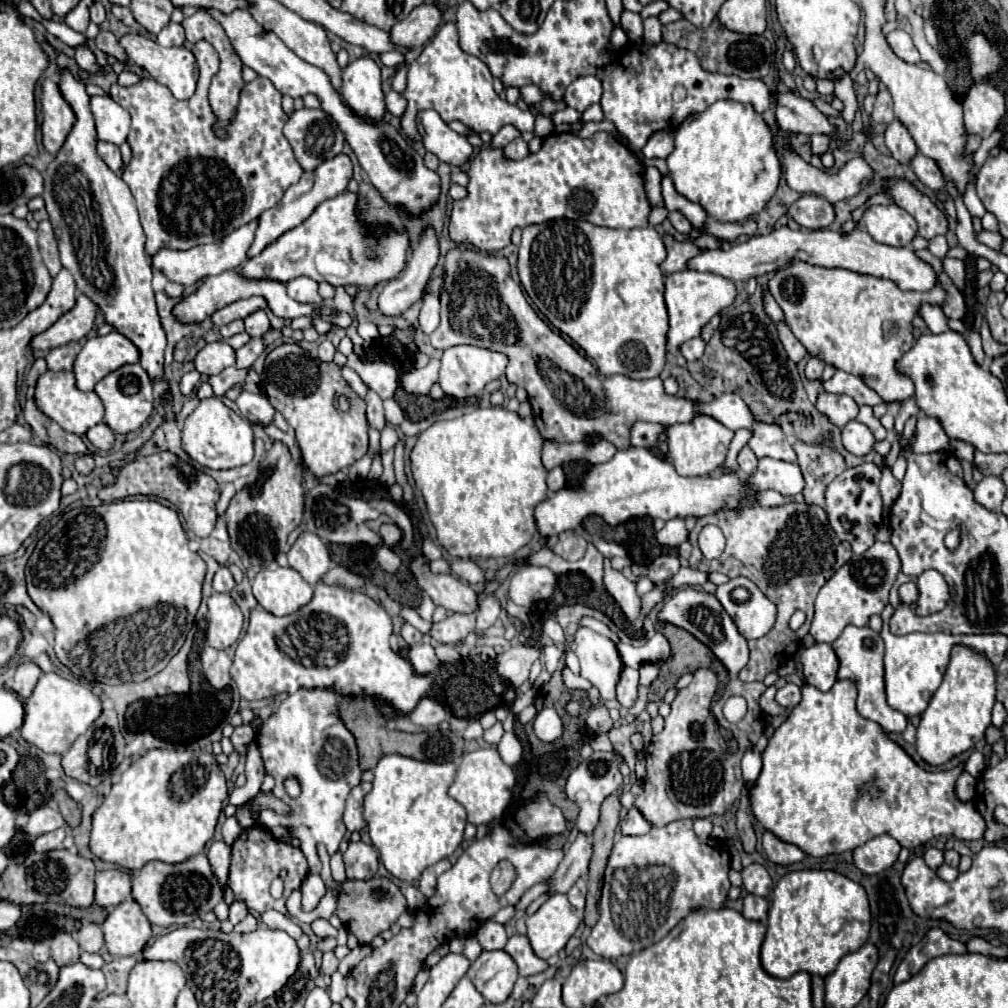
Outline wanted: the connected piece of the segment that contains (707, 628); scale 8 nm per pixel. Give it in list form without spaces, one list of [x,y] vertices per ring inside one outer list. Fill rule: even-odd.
[[[693,586],[677,588],[665,600],[665,604],[659,608],[657,620],[691,632],[697,640],[701,640],[705,646],[711,648],[711,652],[723,662],[723,666],[729,670],[729,676],[733,676],[733,678],[739,674],[741,668],[745,668],[745,664],[749,660],[747,640],[739,634],[737,626],[733,624],[731,616],[725,612],[725,608],[721,606],[721,602],[717,600],[715,594],[707,594],[707,592],[695,590]]]

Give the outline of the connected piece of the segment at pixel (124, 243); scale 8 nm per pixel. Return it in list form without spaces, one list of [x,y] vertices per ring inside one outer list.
[[[67,68],[59,70],[57,84],[77,118],[55,160],[43,172],[43,200],[55,228],[61,264],[73,274],[77,290],[97,304],[105,322],[137,346],[139,364],[149,378],[161,382],[165,380],[163,352],[167,340],[151,290],[151,258],[145,252],[145,234],[135,200],[121,176],[111,172],[95,150],[97,132],[85,84]]]

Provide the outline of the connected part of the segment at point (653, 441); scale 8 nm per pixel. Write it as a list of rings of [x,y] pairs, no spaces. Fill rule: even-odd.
[[[635,422],[633,428],[631,428],[631,446],[635,446],[635,448],[655,448],[663,428],[665,428],[663,424]]]

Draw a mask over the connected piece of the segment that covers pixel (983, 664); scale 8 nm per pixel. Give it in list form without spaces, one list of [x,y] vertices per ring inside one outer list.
[[[955,646],[951,652],[951,662],[943,678],[941,688],[929,702],[929,708],[921,714],[917,726],[917,754],[931,766],[943,766],[961,752],[975,748],[975,744],[985,736],[991,724],[991,708],[995,704],[995,668],[977,652],[965,646]]]

